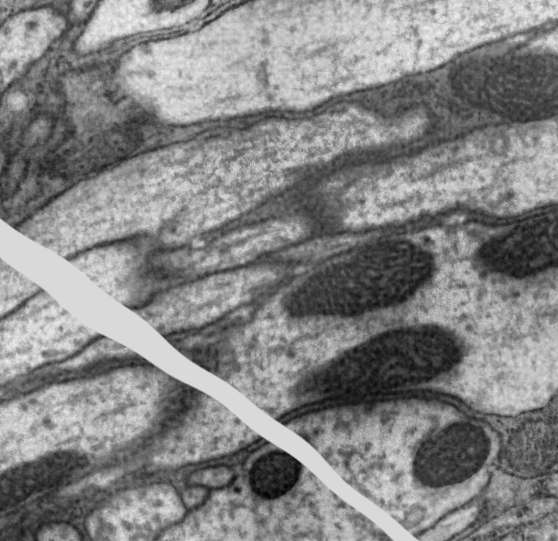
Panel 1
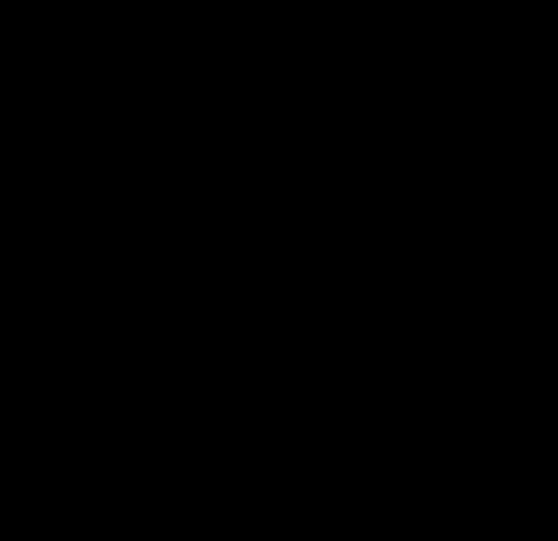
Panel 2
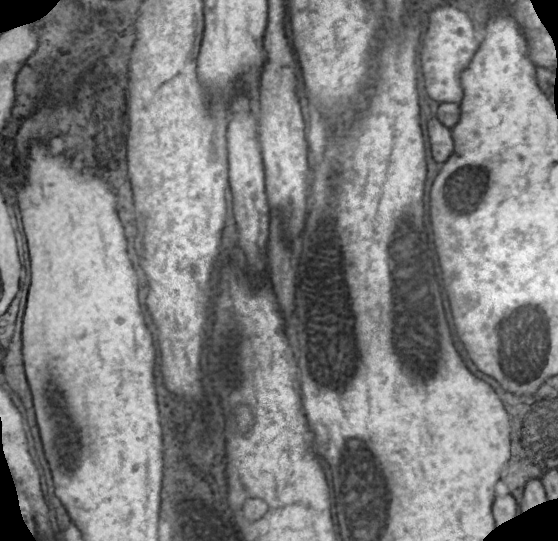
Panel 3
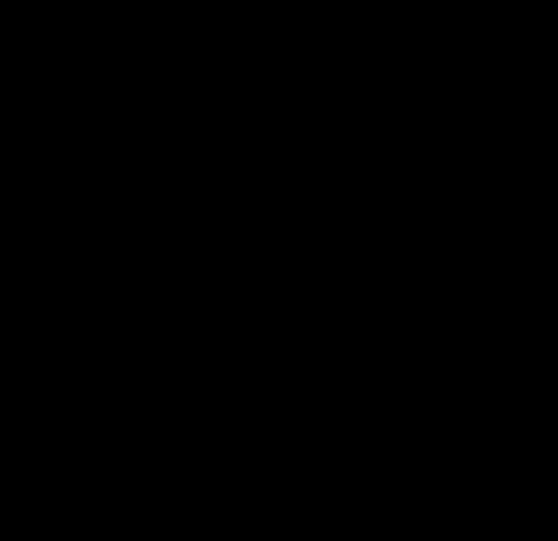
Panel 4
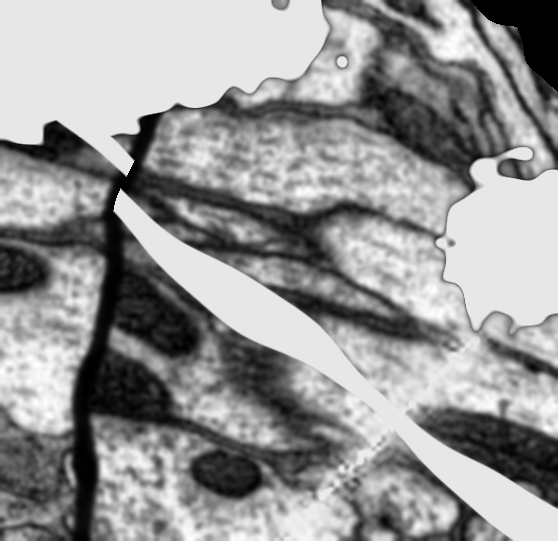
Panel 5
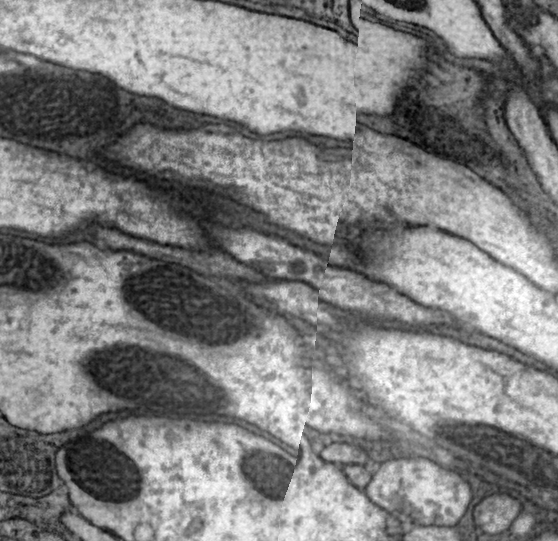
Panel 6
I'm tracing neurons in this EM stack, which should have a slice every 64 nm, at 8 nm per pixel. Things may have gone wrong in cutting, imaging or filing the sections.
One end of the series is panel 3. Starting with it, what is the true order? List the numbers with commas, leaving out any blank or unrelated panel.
3, 1, 6, 5

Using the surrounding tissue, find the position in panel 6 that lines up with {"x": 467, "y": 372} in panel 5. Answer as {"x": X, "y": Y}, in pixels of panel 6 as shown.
{"x": 468, "y": 377}

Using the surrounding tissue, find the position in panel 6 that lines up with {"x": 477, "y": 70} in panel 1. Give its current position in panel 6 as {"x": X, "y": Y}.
{"x": 87, "y": 97}

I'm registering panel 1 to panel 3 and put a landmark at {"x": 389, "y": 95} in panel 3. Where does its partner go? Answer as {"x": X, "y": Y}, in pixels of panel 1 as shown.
{"x": 152, "y": 449}

